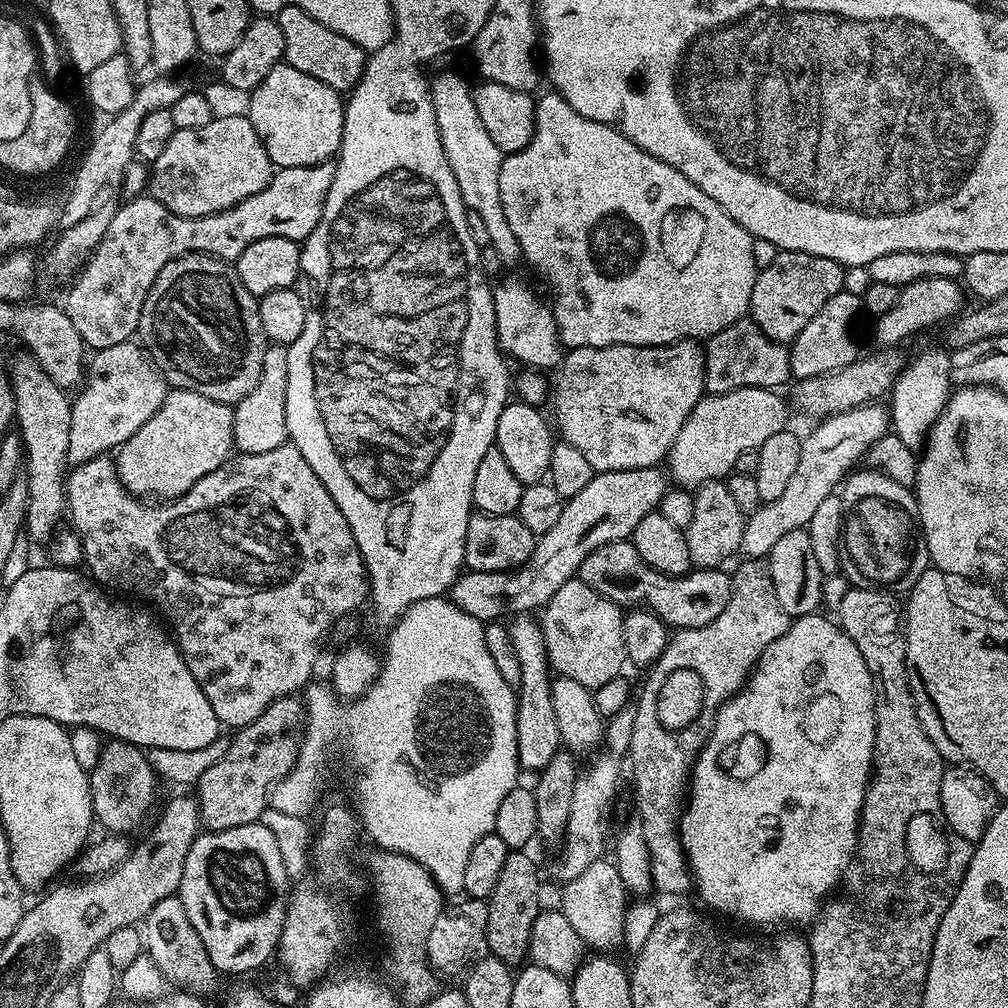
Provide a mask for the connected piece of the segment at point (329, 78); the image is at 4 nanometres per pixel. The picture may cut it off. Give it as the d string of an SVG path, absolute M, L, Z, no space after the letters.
M285 3L284 9L275 13L278 26L282 26L284 35L284 60L294 70L302 70L314 78L318 78L323 84L328 84L337 92L344 94L355 86L358 78L362 78L364 67L369 58L369 53L362 46L350 42L342 34L322 26L306 10L298 6L290 6Z

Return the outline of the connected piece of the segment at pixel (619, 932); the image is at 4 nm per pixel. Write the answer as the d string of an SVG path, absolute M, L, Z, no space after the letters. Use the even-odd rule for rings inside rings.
M608 858L590 862L590 866L586 866L586 870L582 870L582 874L578 874L578 878L567 881L561 888L564 889L560 892L559 911L564 913L566 922L570 922L570 926L574 926L578 938L582 938L585 945L597 953L615 953L615 948L619 949L624 942L624 913L630 903L630 893L625 888L622 878L618 878L615 863Z

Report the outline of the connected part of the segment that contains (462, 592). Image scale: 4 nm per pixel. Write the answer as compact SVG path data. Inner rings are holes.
M654 467L595 473L578 494L565 499L558 522L538 537L525 564L507 572L461 571L450 589L452 604L482 622L499 621L507 612L532 614L535 608L536 611L543 609L550 598L579 573L586 554L594 554L594 550L606 546L606 542L629 539L634 526L638 526L646 514L659 509L660 500L670 487L669 477L660 471Z

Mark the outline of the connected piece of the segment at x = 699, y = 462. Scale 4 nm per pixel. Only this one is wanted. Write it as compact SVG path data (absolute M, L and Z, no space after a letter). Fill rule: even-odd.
M737 388L717 396L701 396L668 451L666 465L671 483L695 490L711 480L723 481L741 454L759 450L766 438L785 431L789 427L790 404L780 394L770 388Z

